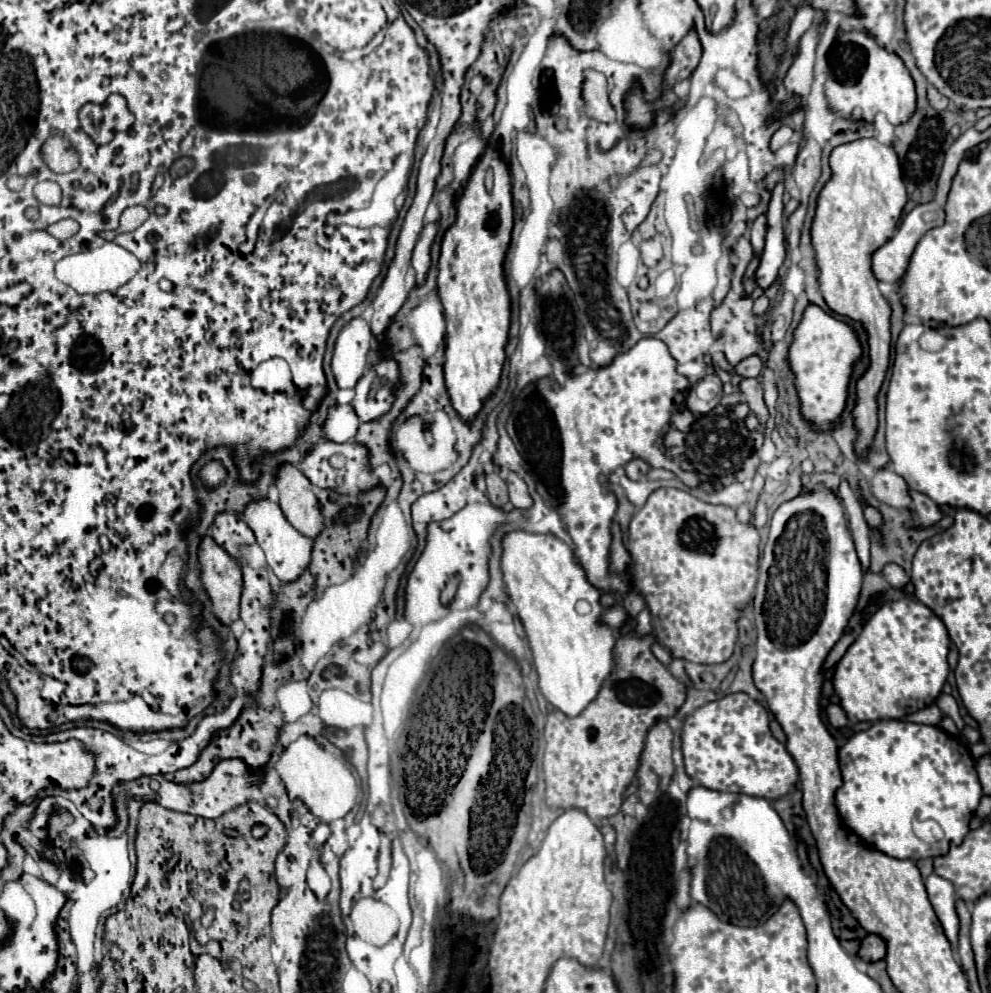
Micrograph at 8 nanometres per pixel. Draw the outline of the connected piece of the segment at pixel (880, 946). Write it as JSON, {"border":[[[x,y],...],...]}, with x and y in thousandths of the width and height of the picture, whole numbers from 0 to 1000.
{"border":[[[875,942],[871,948],[869,948],[869,956],[867,956],[867,964],[875,970],[881,970],[881,968],[889,968],[895,960],[895,952],[893,948],[887,944],[887,942]]]}

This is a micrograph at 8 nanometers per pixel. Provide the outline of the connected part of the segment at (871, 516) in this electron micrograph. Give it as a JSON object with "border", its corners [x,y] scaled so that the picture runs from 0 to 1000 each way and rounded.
{"border":[[[873,507],[871,517],[873,517],[873,525],[879,535],[881,535],[881,531],[889,531],[889,517],[885,515],[885,511],[879,511],[877,507]]]}

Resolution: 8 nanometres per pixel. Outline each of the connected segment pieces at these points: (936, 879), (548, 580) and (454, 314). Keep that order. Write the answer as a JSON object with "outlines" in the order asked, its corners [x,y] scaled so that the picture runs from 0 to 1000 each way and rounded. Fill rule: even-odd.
{"outlines":[[[[939,879],[933,885],[933,895],[937,899],[937,907],[943,915],[946,925],[950,927],[950,934],[954,938],[956,948],[960,950],[962,960],[966,962],[966,946],[968,946],[968,921],[964,915],[966,909],[966,899],[962,889],[958,889],[956,885]]],[[[518,535],[510,539],[506,575],[514,605],[518,607],[534,644],[548,702],[554,710],[574,722],[586,720],[586,716],[590,716],[590,712],[604,700],[606,688],[610,688],[619,676],[619,652],[623,641],[615,635],[615,631],[606,631],[606,627],[602,627],[602,623],[606,623],[606,595],[590,583],[590,575],[582,571],[576,553],[558,539],[532,535]],[[586,607],[592,607],[592,613],[586,613]]],[[[491,144],[485,160],[481,162],[461,208],[459,227],[451,231],[445,245],[441,291],[449,313],[451,341],[449,341],[449,386],[455,400],[455,408],[465,418],[465,422],[479,422],[487,406],[499,398],[506,374],[510,366],[510,347],[516,327],[516,297],[510,281],[510,253],[516,245],[518,231],[518,202],[514,186],[514,170],[506,160],[499,144]]]]}

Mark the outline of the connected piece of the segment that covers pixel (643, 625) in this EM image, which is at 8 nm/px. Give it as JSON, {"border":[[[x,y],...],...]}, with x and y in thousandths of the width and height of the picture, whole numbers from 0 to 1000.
{"border":[[[649,613],[643,621],[643,639],[655,639],[657,637],[657,619],[655,613]]]}

